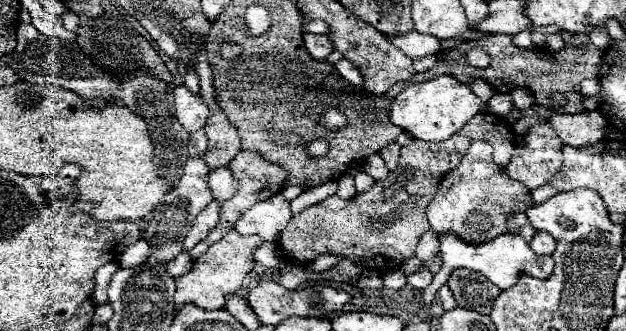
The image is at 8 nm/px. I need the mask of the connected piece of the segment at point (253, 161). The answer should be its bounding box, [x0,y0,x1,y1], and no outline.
[189,150,287,258]

